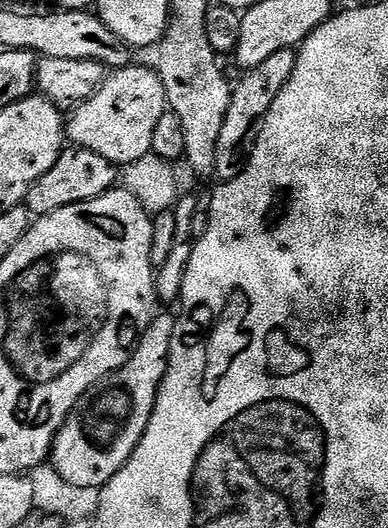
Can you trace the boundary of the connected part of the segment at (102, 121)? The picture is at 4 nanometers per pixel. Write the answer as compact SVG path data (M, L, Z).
M133 63L109 72L107 81L90 99L71 110L66 121L66 137L75 148L94 151L102 159L123 167L152 151L158 119L169 112L166 87L155 68Z

